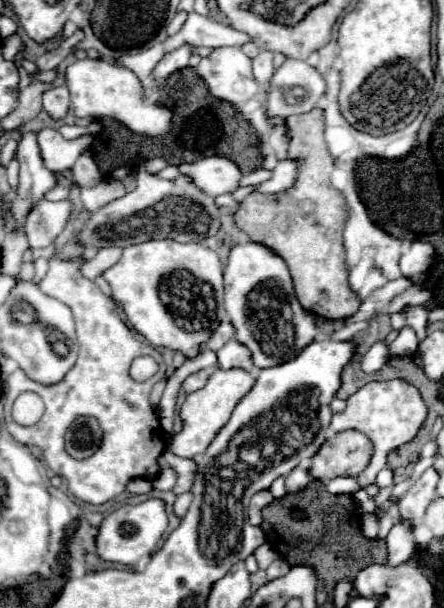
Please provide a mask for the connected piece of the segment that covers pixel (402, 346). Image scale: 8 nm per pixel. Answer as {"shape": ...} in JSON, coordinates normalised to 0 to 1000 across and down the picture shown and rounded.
{"shape":[[[908,538],[894,551],[894,558],[876,567],[876,581],[885,587],[908,587],[908,584],[935,584],[939,581],[939,551],[926,538]]]}

